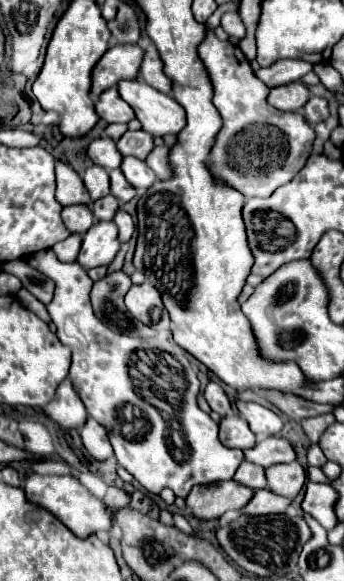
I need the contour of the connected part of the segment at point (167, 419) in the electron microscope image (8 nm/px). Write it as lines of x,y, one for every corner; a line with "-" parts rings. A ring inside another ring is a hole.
41,251
35,253
27,259
27,263
47,275
55,283
55,295
53,301
47,305
47,311
57,327
57,337
63,341
63,345
71,347
73,351
73,361
69,369
69,379
85,403
87,415
93,417
99,425
107,429
109,441
113,445
115,457
119,465
123,465
147,491
159,493
163,487
173,489
177,497
187,497
191,487
195,485
209,485
209,483
219,483
219,481
231,481
233,473
243,461
243,451
241,449
227,449
219,443
217,439
217,423
203,413
197,407
197,393
199,393
199,379
191,371
189,359
185,357
185,351
181,349
179,353
173,351
175,371
177,373
165,373
161,363
155,363
155,351
145,351
149,345
157,345
155,341
141,341
137,337
129,337
123,333
115,333
107,329
95,315
89,303
89,291
93,281
89,279
87,271
75,263
61,263
55,253
-
125,357
129,357
129,373
125,373

